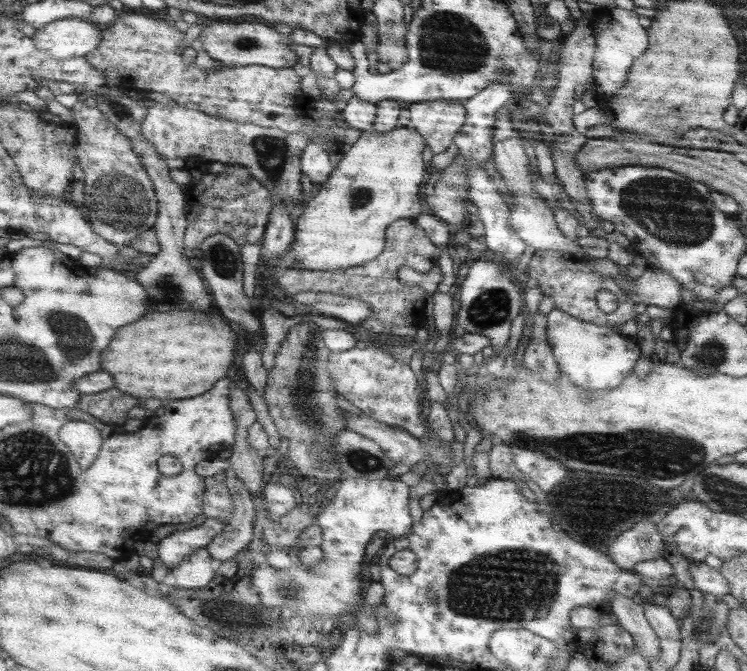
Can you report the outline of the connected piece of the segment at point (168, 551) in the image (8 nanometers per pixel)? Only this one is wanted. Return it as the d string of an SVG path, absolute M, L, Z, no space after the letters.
M207 518L196 527L175 531L157 542L158 558L172 570L174 566L181 564L186 556L192 552L206 547L213 538L225 532L228 522Z

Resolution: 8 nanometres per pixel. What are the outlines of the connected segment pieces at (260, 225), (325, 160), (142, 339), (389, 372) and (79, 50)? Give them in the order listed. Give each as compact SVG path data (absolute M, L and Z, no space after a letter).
M225 163L226 169L220 173L204 174L197 188L187 192L188 202L188 229L186 230L185 244L187 255L200 256L202 244L214 234L225 234L237 241L237 244L251 244L264 238L265 231L270 221L274 200L272 192L265 188L252 174L249 168L240 164Z
M311 142L302 152L300 168L303 174L315 184L327 182L331 173L335 170L329 151L325 150L319 143Z
M151 312L141 322L133 326L125 326L119 330L115 342L109 344L109 350L103 354L103 370L113 374L115 386L133 398L171 398L182 400L209 393L213 386L227 377L229 368L237 358L239 336L231 330L231 326L221 315L207 316L201 312Z
M372 346L359 350L357 347L353 347L345 353L333 352L332 357L329 358L329 375L333 376L333 382L336 383L337 395L342 396L349 404L357 408L361 415L371 417L381 424L404 430L413 438L425 438L426 425L424 421L419 419L421 395L416 392L415 374L409 369L409 366L398 361L397 356L392 357L389 348Z
M71 17L37 29L33 38L37 48L53 58L85 57L104 42L104 28L86 18Z

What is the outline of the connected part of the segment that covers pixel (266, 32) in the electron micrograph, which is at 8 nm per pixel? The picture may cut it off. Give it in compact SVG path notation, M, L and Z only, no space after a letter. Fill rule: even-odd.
M245 20L241 24L217 22L207 26L204 24L200 32L200 42L204 52L215 61L225 66L268 66L273 68L291 68L297 64L299 57L292 49L290 37L283 37L271 24Z

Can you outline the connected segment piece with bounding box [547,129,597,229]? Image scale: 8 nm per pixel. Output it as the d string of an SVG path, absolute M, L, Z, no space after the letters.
M574 129L569 134L557 134L554 137L555 140L549 140L547 143L551 149L554 178L571 199L574 209L582 216L583 226L594 229L597 224L592 220L590 202L583 186L583 172L574 161L574 154L587 138Z

